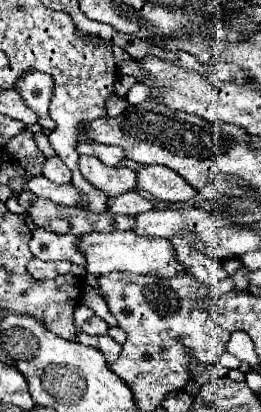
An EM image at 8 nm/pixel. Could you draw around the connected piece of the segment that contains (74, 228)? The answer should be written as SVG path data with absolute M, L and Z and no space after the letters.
M22 192L18 196L18 204L24 206L24 210L32 216L34 226L44 228L48 232L56 234L76 234L84 236L90 232L112 232L112 230L132 230L134 228L134 218L132 216L120 216L120 214L110 214L106 212L104 216L96 216L94 212L84 212L84 208L72 208L72 206L58 206L46 198L32 196L32 192Z

